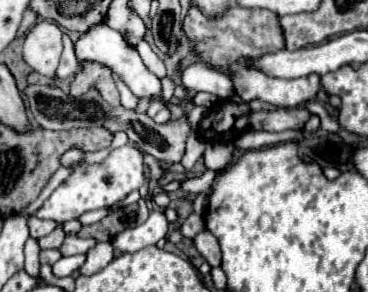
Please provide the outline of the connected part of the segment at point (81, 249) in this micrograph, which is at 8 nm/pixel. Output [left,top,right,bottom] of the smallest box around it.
[59,235,96,256]

